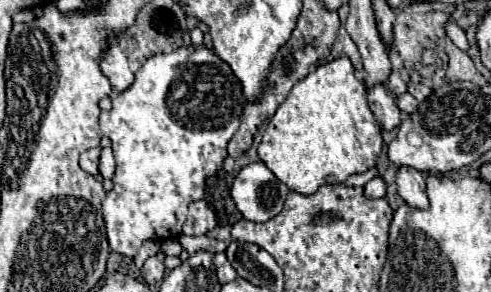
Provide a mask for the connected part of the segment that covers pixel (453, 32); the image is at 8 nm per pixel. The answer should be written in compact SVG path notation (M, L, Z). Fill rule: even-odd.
M452 21L452 23L448 23L446 25L446 33L448 33L448 37L452 39L452 43L458 47L458 49L462 49L462 51L468 51L468 39L466 39L466 33Z

